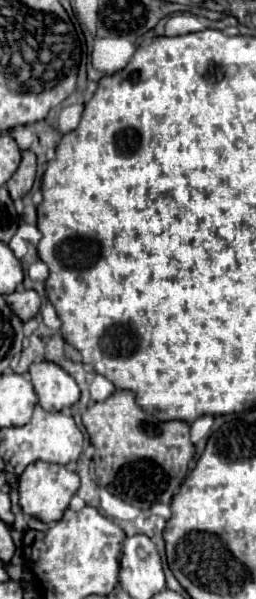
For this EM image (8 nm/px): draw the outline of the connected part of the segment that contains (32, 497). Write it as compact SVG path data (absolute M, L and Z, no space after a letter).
M33 462L25 468L25 472L19 476L19 504L25 514L39 518L41 522L59 522L63 518L63 512L69 506L71 496L79 488L79 476L77 472L67 470L61 464L51 462Z

